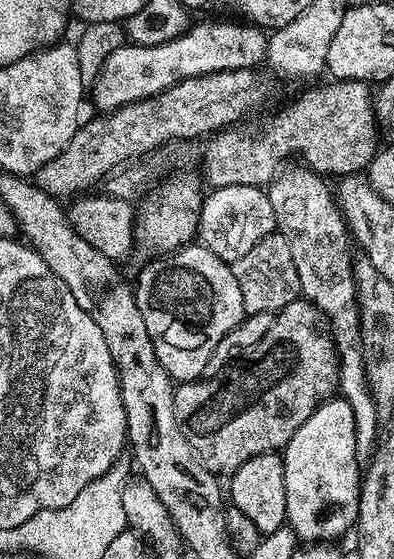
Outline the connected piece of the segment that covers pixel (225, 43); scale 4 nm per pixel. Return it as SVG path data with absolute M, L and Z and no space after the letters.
M241 22L242 24L198 24L195 23L193 27L182 33L182 35L177 36L174 40L169 40L163 44L148 44L145 46L137 46L131 44L132 46L128 48L118 48L115 47L111 51L110 57L106 59L106 65L99 73L99 79L97 81L96 87L98 90L94 96L95 109L98 110L109 110L112 108L119 108L124 104L130 104L132 101L143 100L148 96L154 96L157 92L162 92L163 89L175 83L177 80L183 80L188 76L203 76L209 72L223 72L224 70L236 70L237 68L248 68L251 70L257 69L257 64L260 65L266 59L266 42L268 39L267 33L263 31L261 27L250 25L246 22Z

